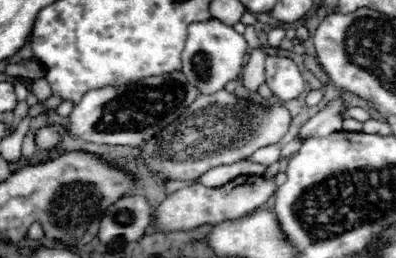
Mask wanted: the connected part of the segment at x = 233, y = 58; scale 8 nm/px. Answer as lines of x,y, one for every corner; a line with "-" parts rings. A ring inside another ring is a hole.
212,18
208,22
194,22
188,26
188,40
182,52
182,72
200,94
214,94
230,80
238,80
244,66
246,40
230,26

